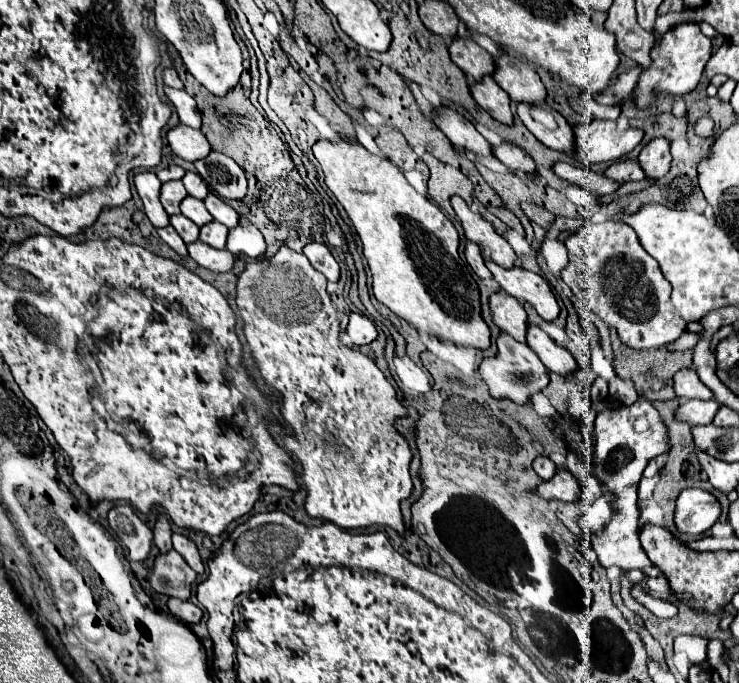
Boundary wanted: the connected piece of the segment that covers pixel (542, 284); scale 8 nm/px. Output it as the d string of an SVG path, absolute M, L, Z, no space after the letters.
M487 262L487 268L499 282L501 290L517 300L521 298L523 302L529 302L543 320L555 320L559 316L559 304L545 278L541 278L539 274L519 266L505 270L495 262Z

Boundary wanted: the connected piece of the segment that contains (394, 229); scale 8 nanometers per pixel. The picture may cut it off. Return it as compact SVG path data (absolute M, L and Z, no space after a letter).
M319 140L313 144L313 154L325 172L325 184L349 214L363 242L363 256L367 258L373 274L375 298L417 330L425 330L427 334L439 336L457 346L471 346L481 350L489 348L491 332L481 318L479 288L471 276L469 266L459 256L459 234L443 210L427 196L419 194L407 182L399 166L383 156L371 154L357 140Z

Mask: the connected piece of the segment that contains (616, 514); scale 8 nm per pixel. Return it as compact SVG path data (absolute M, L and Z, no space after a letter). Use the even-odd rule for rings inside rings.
M639 396L637 402L631 406L621 404L619 408L603 408L601 414L595 420L595 442L591 442L585 434L571 430L573 420L563 418L561 414L551 416L553 428L557 434L565 440L567 448L575 452L581 458L581 464L589 470L589 474L605 486L605 490L615 498L613 516L603 526L603 532L597 534L593 530L585 530L587 538L601 562L603 568L617 566L621 572L653 568L645 550L639 544L639 508L637 508L637 484L641 480L641 474L649 460L667 454L671 450L671 444L667 440L667 426L663 424L657 408L645 400L645 396Z

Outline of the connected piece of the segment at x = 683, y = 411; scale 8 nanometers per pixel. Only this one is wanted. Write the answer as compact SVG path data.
M715 398L689 400L677 408L677 416L679 416L679 420L685 420L689 424L711 424L711 420L715 418L715 412L719 408L721 408L721 404Z

